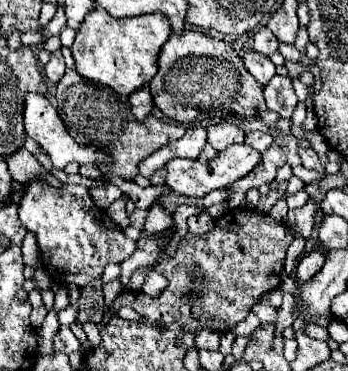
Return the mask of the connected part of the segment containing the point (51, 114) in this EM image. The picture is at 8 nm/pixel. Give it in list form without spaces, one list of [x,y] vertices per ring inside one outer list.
[[[29,94],[27,100],[25,100],[25,132],[27,136],[31,136],[51,158],[51,164],[53,168],[57,170],[63,170],[69,162],[77,162],[77,164],[109,164],[111,162],[111,156],[93,148],[93,146],[81,146],[77,144],[71,134],[67,132],[65,124],[61,122],[57,110],[51,106],[51,102],[41,96],[41,94]]]

